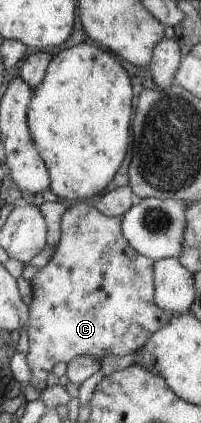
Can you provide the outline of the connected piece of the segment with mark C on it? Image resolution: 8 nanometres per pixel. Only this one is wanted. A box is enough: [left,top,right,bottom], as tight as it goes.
[26,202,175,391]

